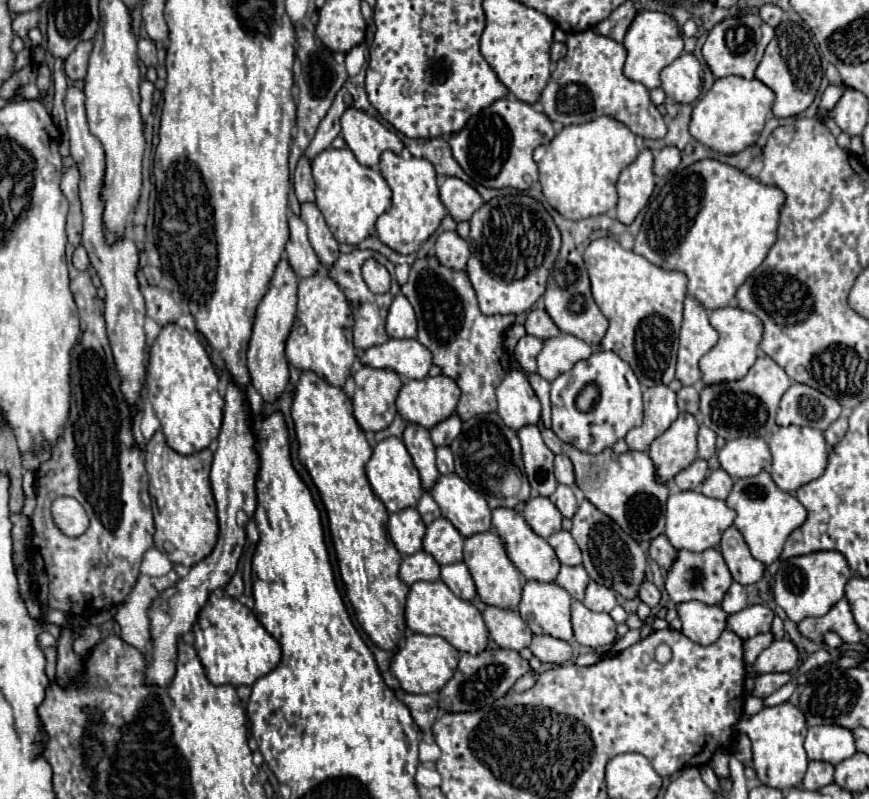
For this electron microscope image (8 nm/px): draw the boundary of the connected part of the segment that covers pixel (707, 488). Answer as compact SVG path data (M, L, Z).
M717 468L717 470L713 470L713 472L703 480L703 484L701 484L699 490L701 490L705 496L725 500L731 488L733 488L733 478L731 478L725 470Z

